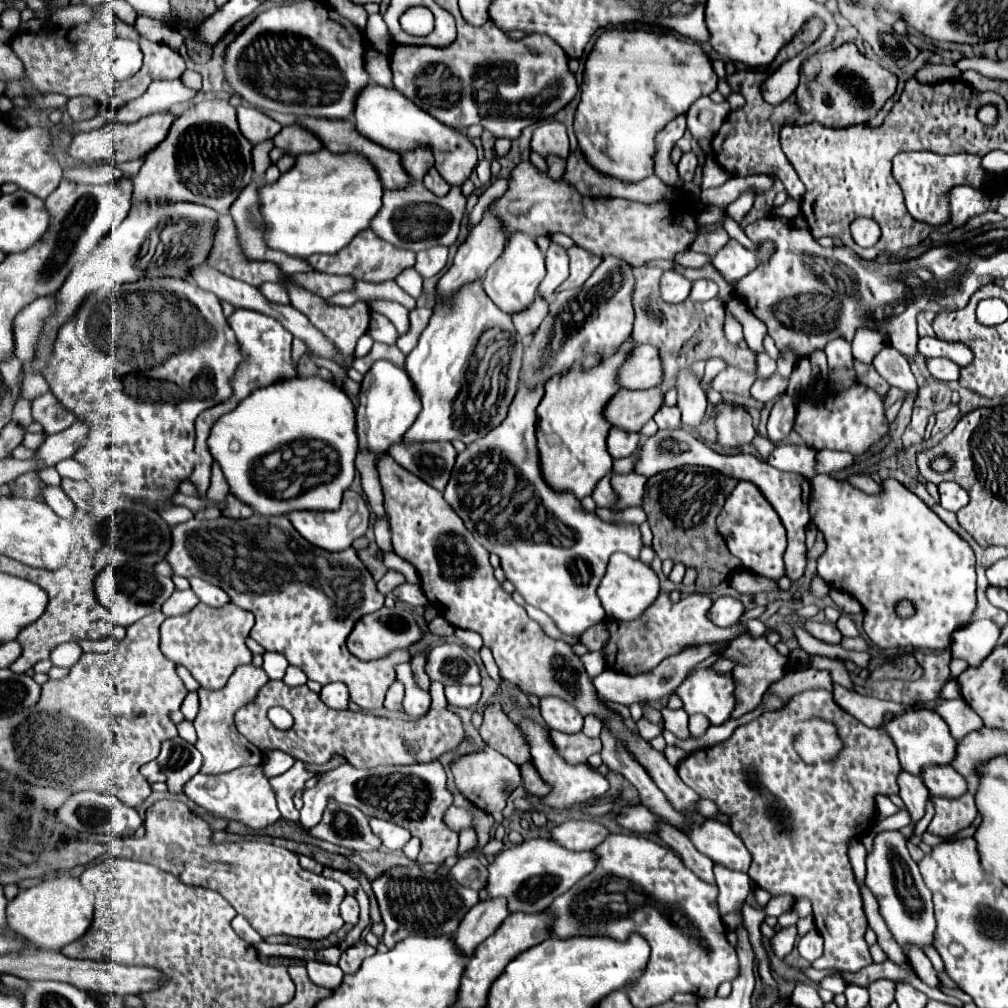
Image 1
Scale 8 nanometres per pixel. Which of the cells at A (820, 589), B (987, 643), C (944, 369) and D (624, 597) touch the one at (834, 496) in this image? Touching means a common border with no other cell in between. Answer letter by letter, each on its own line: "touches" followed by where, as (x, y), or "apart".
A: touches (825, 580)
B: touches (955, 630)
C: apart
D: apart

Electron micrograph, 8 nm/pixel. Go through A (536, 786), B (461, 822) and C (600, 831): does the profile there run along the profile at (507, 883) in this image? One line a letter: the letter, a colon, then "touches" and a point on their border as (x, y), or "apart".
A: apart
B: apart
C: touches (566, 847)

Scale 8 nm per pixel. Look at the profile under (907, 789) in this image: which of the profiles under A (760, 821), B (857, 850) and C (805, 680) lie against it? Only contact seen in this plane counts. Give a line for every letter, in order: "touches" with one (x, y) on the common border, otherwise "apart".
A: touches (898, 783)
B: apart
C: apart

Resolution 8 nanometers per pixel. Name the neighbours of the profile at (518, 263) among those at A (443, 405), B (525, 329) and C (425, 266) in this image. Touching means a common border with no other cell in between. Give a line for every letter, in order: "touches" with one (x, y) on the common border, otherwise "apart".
A: touches (491, 299)
B: touches (527, 308)
C: apart

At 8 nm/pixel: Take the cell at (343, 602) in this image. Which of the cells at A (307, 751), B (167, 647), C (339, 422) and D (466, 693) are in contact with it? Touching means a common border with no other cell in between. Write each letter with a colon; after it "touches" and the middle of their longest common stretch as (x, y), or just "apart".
A: touches (368, 711)
B: touches (249, 611)
C: touches (269, 515)
D: apart

